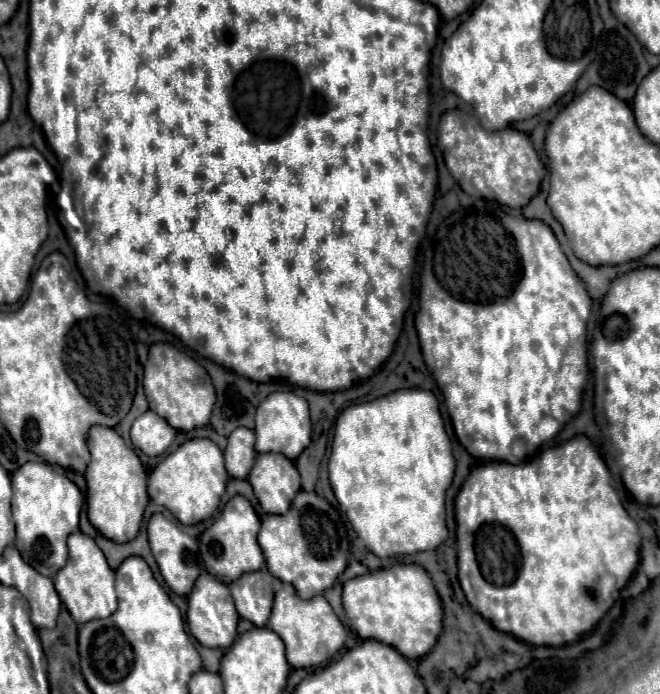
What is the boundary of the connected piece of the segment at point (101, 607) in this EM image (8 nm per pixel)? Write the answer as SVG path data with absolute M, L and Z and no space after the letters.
M74 531L68 537L68 549L70 549L68 563L56 573L54 585L62 603L70 611L72 619L76 623L88 623L96 617L112 615L116 611L118 597L116 597L116 587L114 587L114 571L110 569L104 553L100 551L100 547L94 543L92 537L80 531Z

